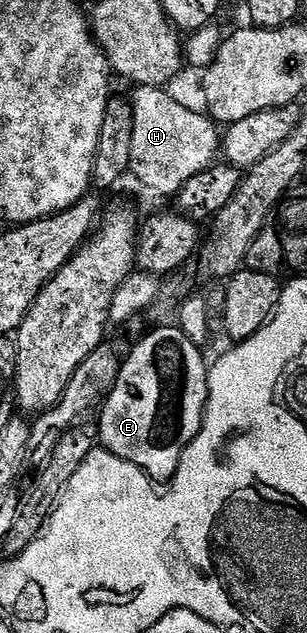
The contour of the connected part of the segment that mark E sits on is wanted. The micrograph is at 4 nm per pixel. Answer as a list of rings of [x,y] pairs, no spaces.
[[[163,324],[160,330],[155,330],[148,336],[144,342],[139,342],[131,350],[131,355],[126,356],[119,372],[119,378],[112,387],[110,394],[107,395],[101,406],[103,419],[97,422],[97,438],[101,443],[102,449],[117,455],[121,460],[132,462],[138,470],[144,470],[151,481],[156,484],[170,483],[171,479],[179,472],[179,461],[192,440],[194,440],[196,431],[190,430],[187,426],[178,426],[175,422],[155,421],[159,418],[159,413],[163,410],[163,402],[171,410],[187,410],[191,402],[187,399],[187,393],[190,392],[191,386],[183,382],[187,374],[182,370],[182,366],[199,366],[203,362],[204,351],[185,332],[180,330],[178,325]]]

